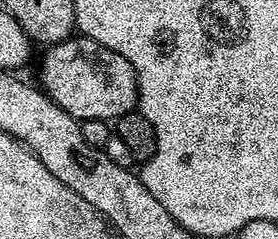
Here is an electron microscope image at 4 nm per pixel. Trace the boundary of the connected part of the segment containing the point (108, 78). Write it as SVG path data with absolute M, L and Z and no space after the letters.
M72 35L66 41L50 46L44 53L47 54L43 57L43 66L39 69L40 79L38 78L41 88L53 99L53 103L57 103L57 107L69 111L69 115L73 115L76 121L101 119L111 123L127 113L136 112L139 88L133 67L129 59L125 59L125 55L117 55L117 51L109 51L109 47L97 43L92 37L82 35Z

